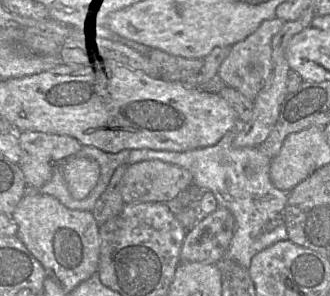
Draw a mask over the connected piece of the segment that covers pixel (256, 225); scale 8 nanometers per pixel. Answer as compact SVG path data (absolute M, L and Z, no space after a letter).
M238 129L229 131L213 146L190 151L131 150L129 162L136 164L146 160L160 160L188 170L193 176L194 186L211 192L216 197L219 207L226 208L233 214L236 230L227 250L226 259L249 269L254 256L262 250L278 242L288 240L285 222L272 231L266 231L266 225L282 214L290 191L279 190L273 185L270 178L272 158L258 147L235 148L233 146L237 131Z

